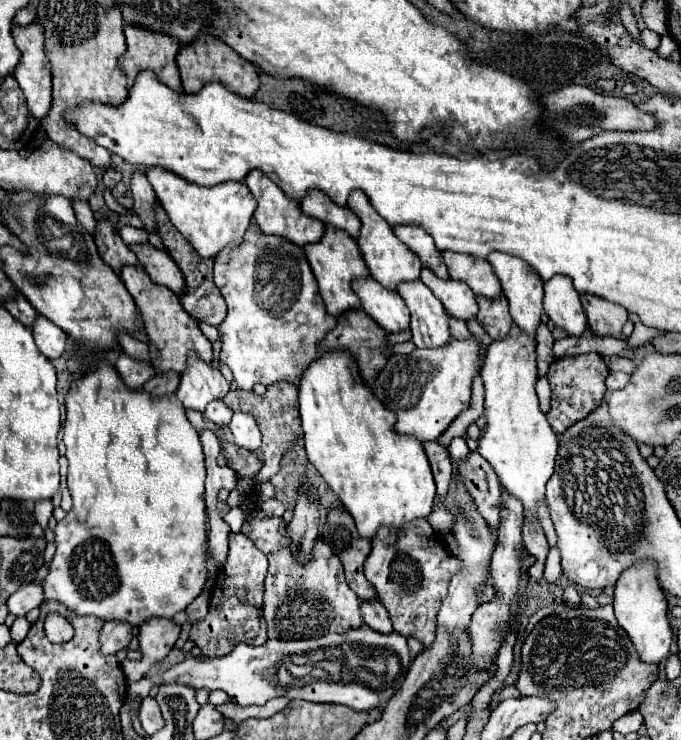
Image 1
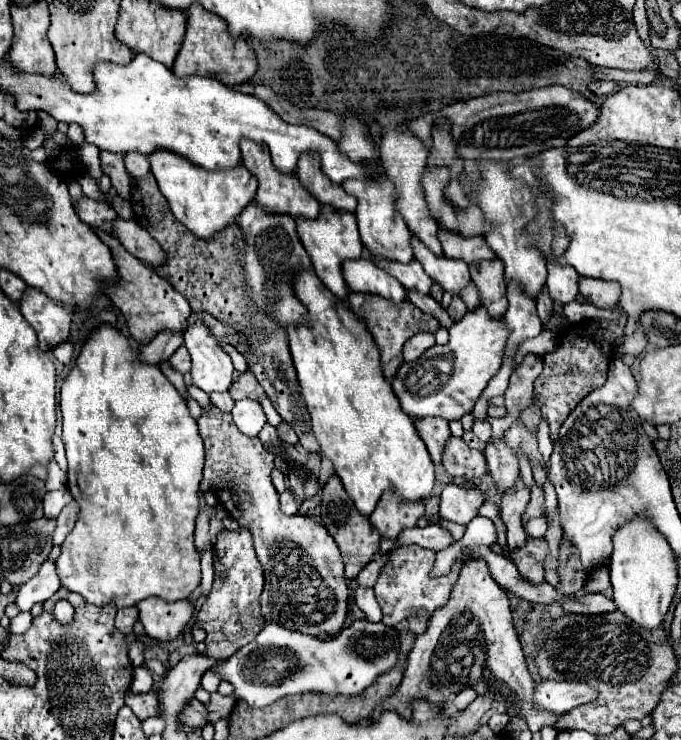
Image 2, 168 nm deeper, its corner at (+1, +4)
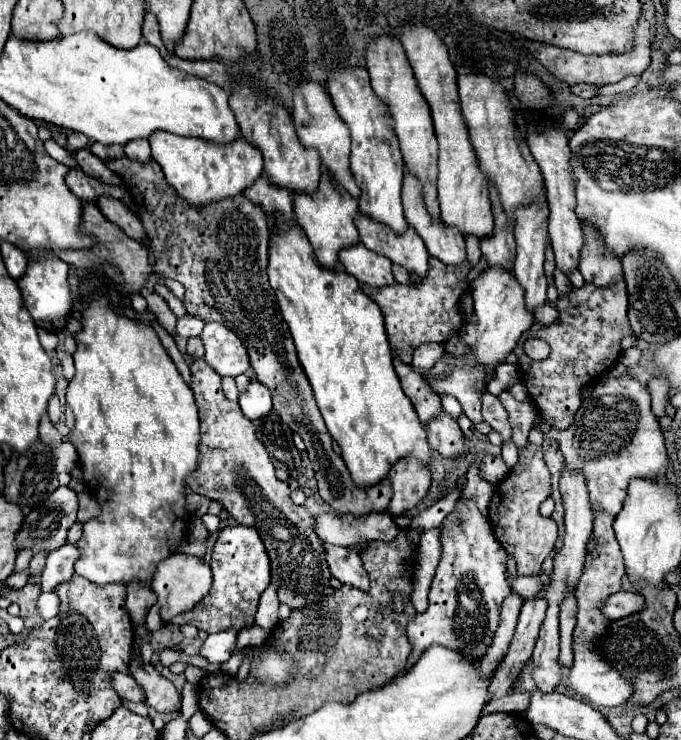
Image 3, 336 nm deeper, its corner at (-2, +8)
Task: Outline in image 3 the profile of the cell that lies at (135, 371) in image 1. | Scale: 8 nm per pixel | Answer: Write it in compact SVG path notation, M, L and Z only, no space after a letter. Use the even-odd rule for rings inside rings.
M189 315L189 317L183 317L183 319L177 319L175 335L177 335L177 337L185 337L185 339L197 337L197 335L201 333L203 325L205 325L205 321L201 321L201 319L197 319L197 317L191 317L191 315Z

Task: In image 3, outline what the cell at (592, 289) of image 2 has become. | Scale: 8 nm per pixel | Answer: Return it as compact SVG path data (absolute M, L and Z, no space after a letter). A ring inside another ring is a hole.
M585 227L585 245L581 249L579 271L583 279L595 287L611 287L615 279L623 277L621 261L609 253L601 241L601 235L595 235L589 227Z

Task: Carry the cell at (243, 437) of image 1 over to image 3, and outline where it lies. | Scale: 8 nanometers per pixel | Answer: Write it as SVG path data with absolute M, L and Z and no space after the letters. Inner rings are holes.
M251 381L249 387L239 395L239 407L243 415L251 421L263 419L263 415L271 413L271 393L259 381Z

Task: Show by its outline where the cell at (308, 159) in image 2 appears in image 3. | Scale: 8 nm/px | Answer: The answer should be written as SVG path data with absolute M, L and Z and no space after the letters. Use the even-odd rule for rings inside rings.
M301 83L295 93L293 93L293 109L291 109L291 115L293 115L293 123L295 123L295 131L297 131L297 137L301 141L303 147L313 147L319 151L319 159L321 159L321 165L327 167L335 181L353 197L357 199L359 197L359 187L355 185L355 179L349 171L349 145L351 145L351 139L349 139L349 131L347 131L347 125L339 119L329 95L323 91L323 87L319 87L319 83Z

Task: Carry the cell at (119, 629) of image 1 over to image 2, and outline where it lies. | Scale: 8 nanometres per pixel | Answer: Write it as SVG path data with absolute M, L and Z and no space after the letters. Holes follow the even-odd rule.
M122 607L116 615L116 629L124 635L130 635L134 629L134 623L138 621L138 609L136 607Z

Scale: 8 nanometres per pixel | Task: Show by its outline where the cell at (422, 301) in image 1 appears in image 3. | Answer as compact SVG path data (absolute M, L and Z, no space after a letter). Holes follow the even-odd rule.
M361 213L357 215L355 225L359 229L361 243L367 249L383 257L389 257L393 263L399 263L401 267L405 267L409 273L417 277L427 275L429 253L425 243L419 239L419 235L411 227L403 235L395 235L383 223L375 223Z

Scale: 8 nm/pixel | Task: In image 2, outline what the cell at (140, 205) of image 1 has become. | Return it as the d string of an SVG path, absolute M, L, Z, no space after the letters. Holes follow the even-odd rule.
M126 153L124 155L124 163L126 163L126 171L134 177L134 179L140 179L144 175L150 173L150 161L148 161L148 155L142 155L142 153Z

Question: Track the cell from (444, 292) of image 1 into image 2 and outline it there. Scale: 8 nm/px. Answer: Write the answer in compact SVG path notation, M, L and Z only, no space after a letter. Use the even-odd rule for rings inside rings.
M412 235L410 245L414 249L414 257L422 263L424 271L436 283L440 283L444 287L444 291L458 295L460 289L470 283L468 265L462 259L446 259L446 257L434 255L432 251L428 251L428 247L416 235Z

